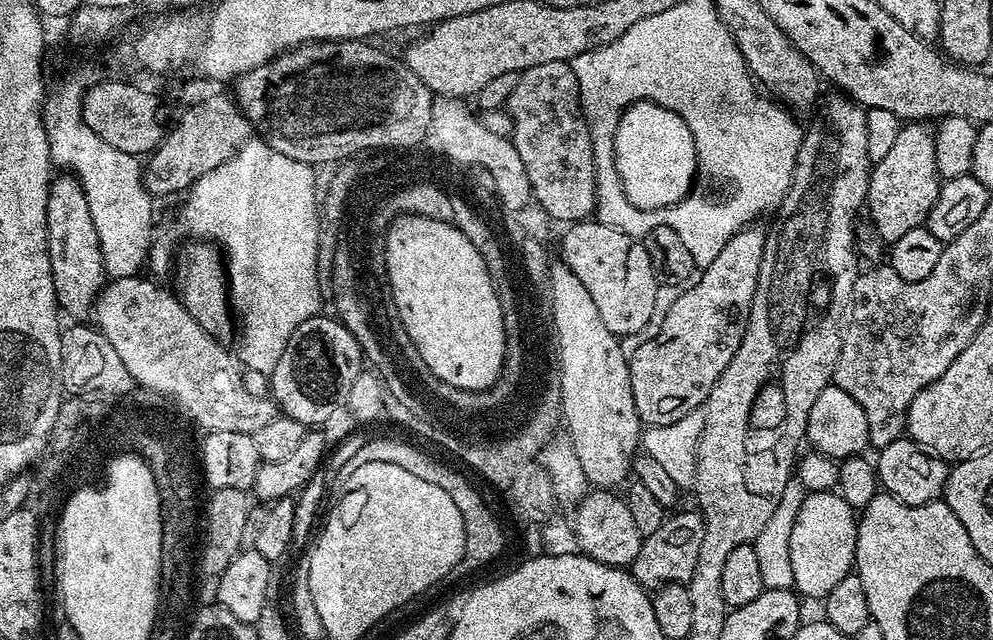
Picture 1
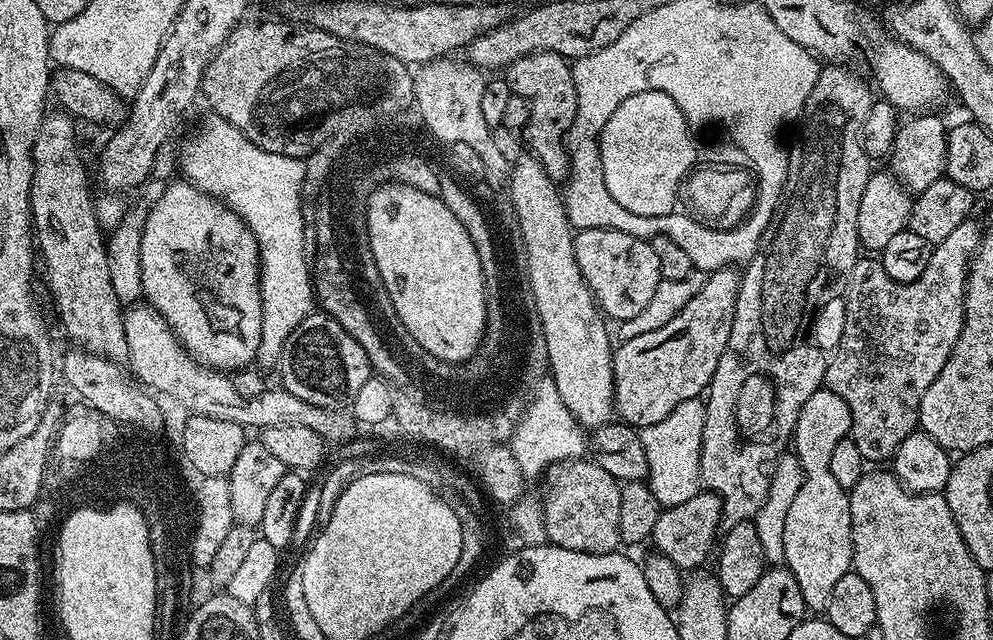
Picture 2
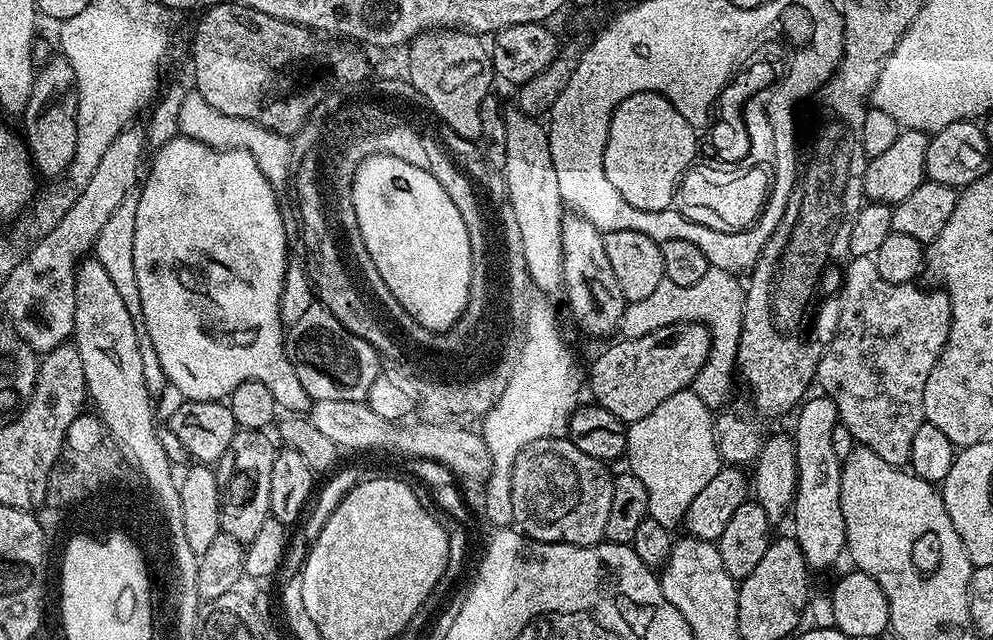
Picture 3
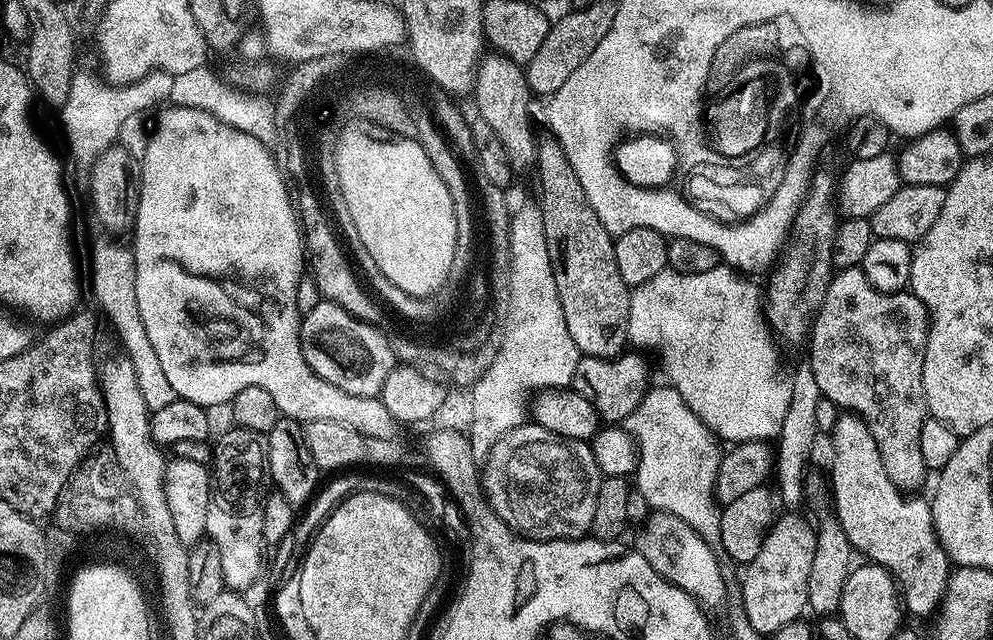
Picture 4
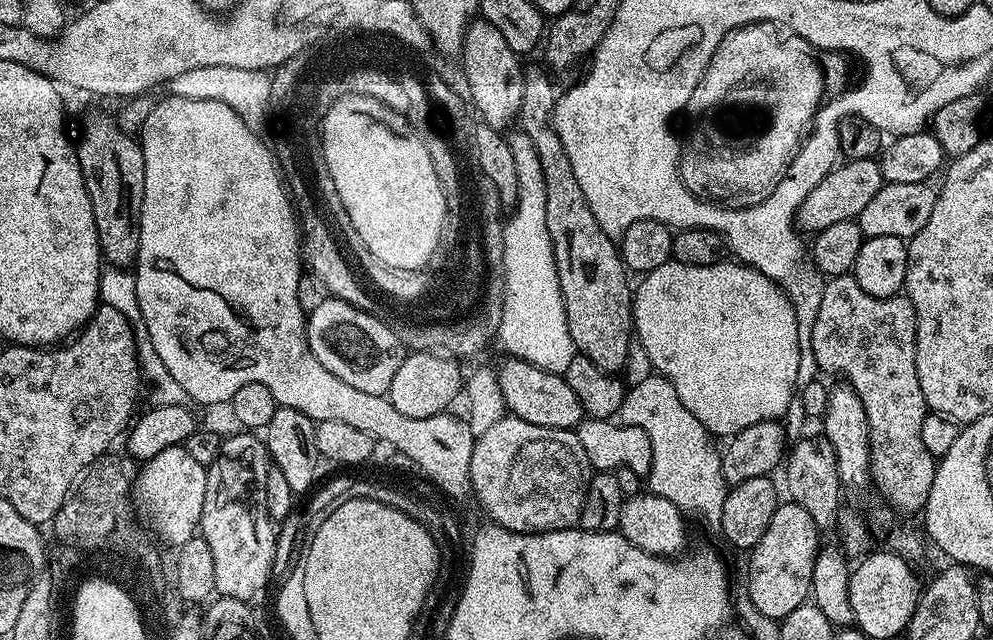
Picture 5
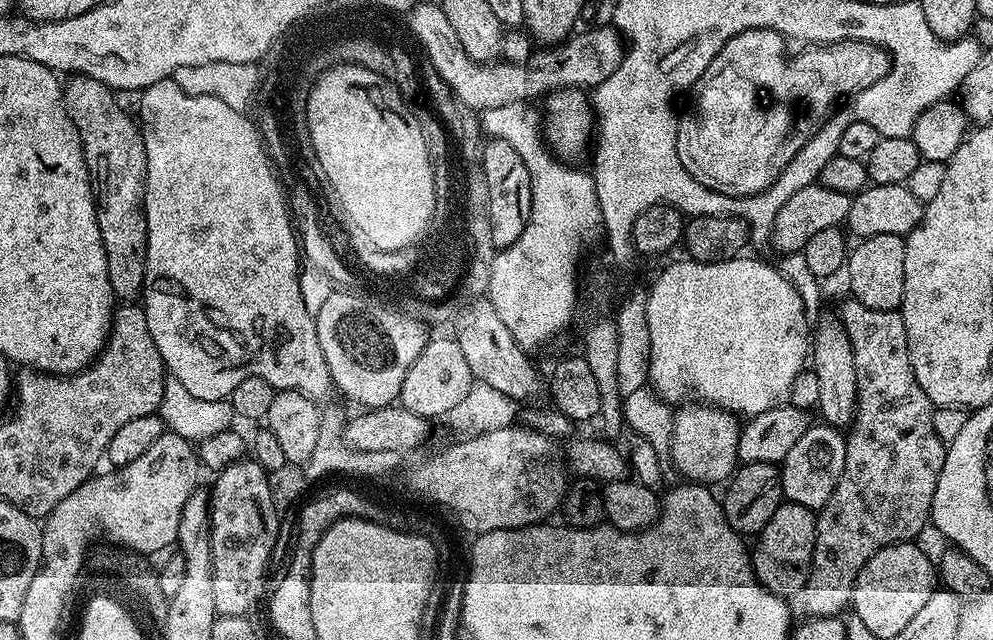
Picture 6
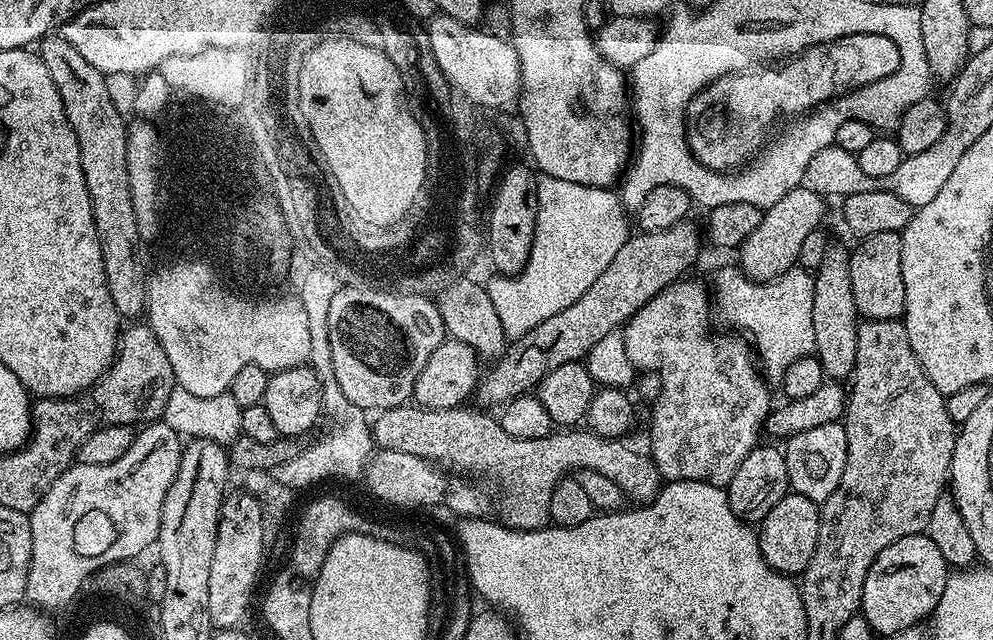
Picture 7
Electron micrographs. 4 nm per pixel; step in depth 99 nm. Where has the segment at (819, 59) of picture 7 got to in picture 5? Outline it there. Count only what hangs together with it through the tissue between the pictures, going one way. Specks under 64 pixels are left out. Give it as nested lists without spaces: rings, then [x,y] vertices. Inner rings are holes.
[[[763,20],[761,24],[741,23],[739,28],[727,32],[722,38],[720,50],[712,55],[698,86],[694,86],[687,107],[694,107],[695,110],[708,108],[708,105],[716,103],[729,84],[746,78],[748,74],[768,76],[773,83],[774,97],[774,103],[768,109],[772,116],[772,125],[754,152],[736,156],[734,160],[730,160],[730,166],[710,164],[710,160],[694,162],[687,159],[682,163],[684,184],[695,196],[702,196],[713,202],[723,202],[728,206],[747,206],[770,198],[778,182],[782,182],[782,174],[786,174],[790,162],[794,162],[794,158],[799,154],[800,145],[804,143],[816,113],[822,107],[822,101],[825,99],[824,80],[828,84],[845,83],[843,80],[848,72],[849,60],[845,53],[824,52],[820,60],[821,66],[824,67],[823,72],[816,61],[817,53],[811,43],[792,34],[788,34],[786,38],[780,34],[773,36],[772,23],[771,20]]]

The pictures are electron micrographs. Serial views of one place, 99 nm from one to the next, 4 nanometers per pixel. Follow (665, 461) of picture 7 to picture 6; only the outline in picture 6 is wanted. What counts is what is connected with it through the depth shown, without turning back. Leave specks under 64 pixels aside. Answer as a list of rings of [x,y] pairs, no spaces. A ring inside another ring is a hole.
[[[703,402],[691,403],[685,403],[679,409],[681,412],[677,411],[672,418],[672,464],[687,481],[705,486],[723,485],[738,467],[741,421],[723,408]]]

